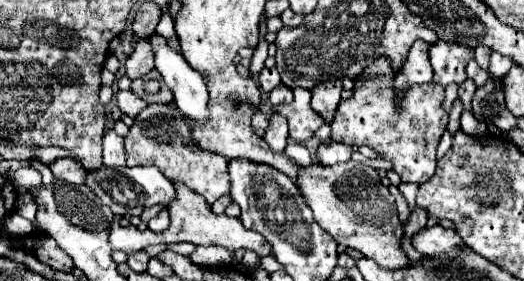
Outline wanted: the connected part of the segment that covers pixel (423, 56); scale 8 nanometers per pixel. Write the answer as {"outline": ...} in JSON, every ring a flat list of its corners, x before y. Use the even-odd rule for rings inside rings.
{"outline":[[416,41,412,47,410,47,410,53,408,53,408,59,406,63,400,67,398,75,396,75,396,91,398,91,398,99,402,95,402,89,414,85,414,83,430,83,434,73,432,73,432,65,428,61,428,51,430,51,430,43,426,41]]}

